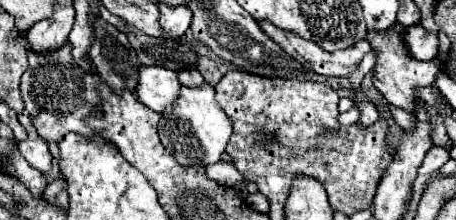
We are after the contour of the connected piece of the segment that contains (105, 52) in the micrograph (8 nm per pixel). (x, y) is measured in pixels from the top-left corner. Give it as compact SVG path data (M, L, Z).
M96 17L94 23L94 43L90 47L90 59L98 75L116 91L134 93L138 81L138 55L128 43L128 37L114 25Z

